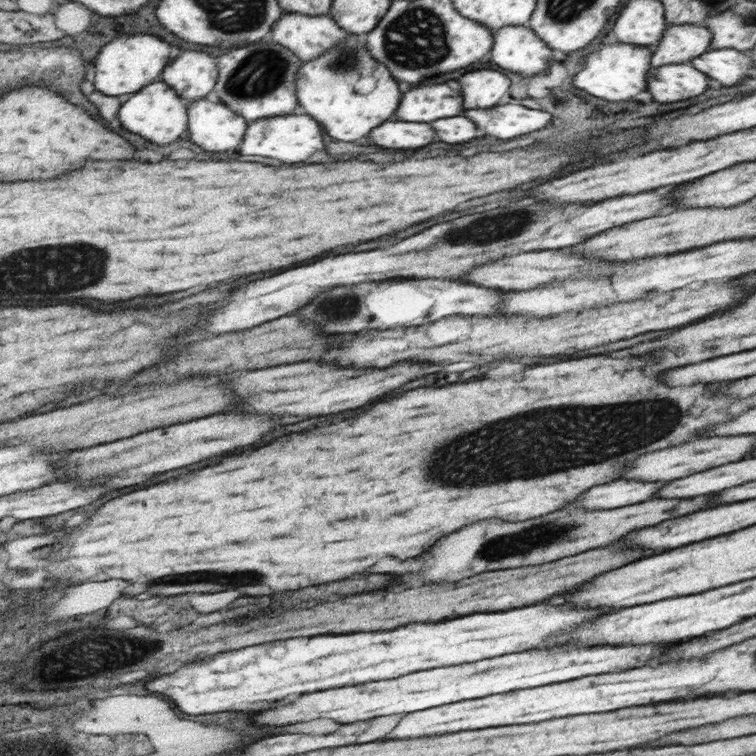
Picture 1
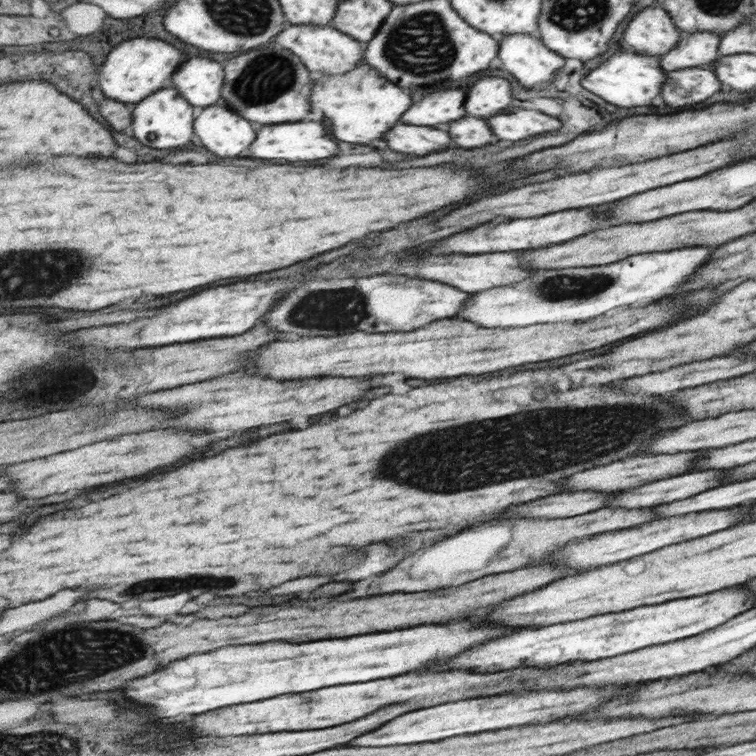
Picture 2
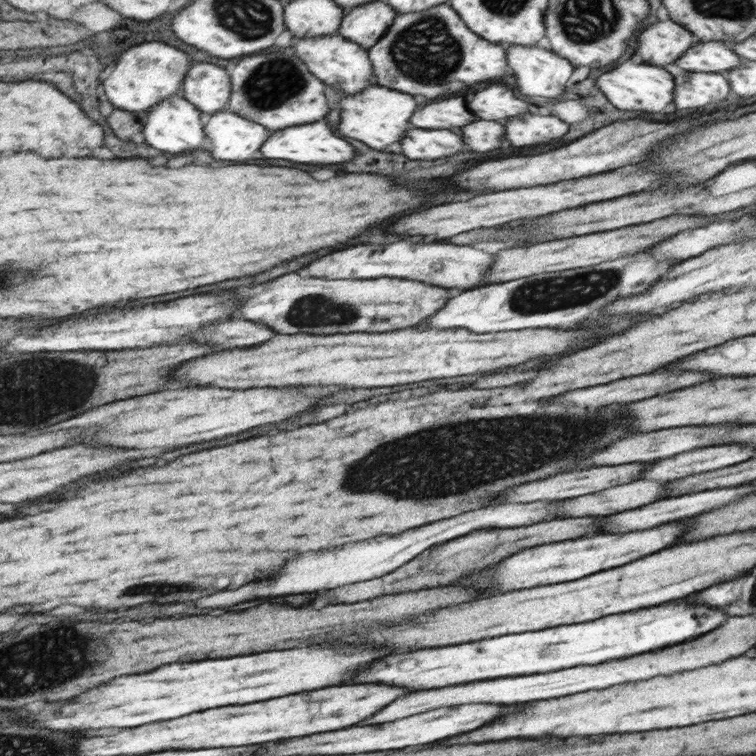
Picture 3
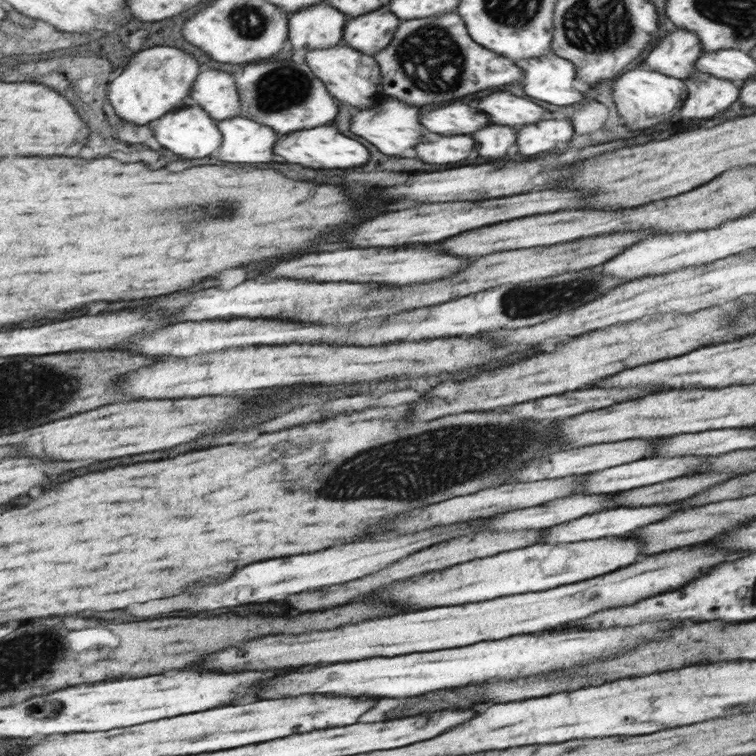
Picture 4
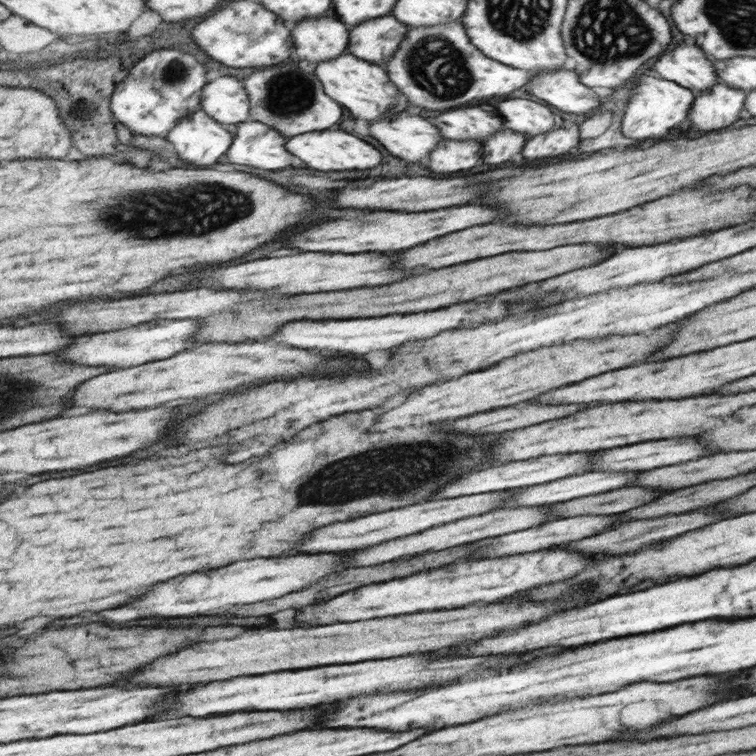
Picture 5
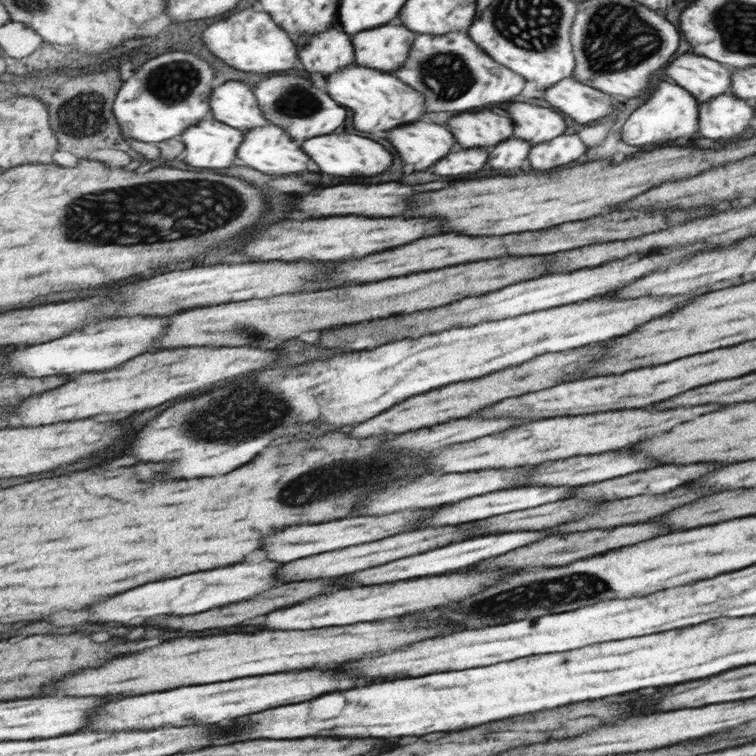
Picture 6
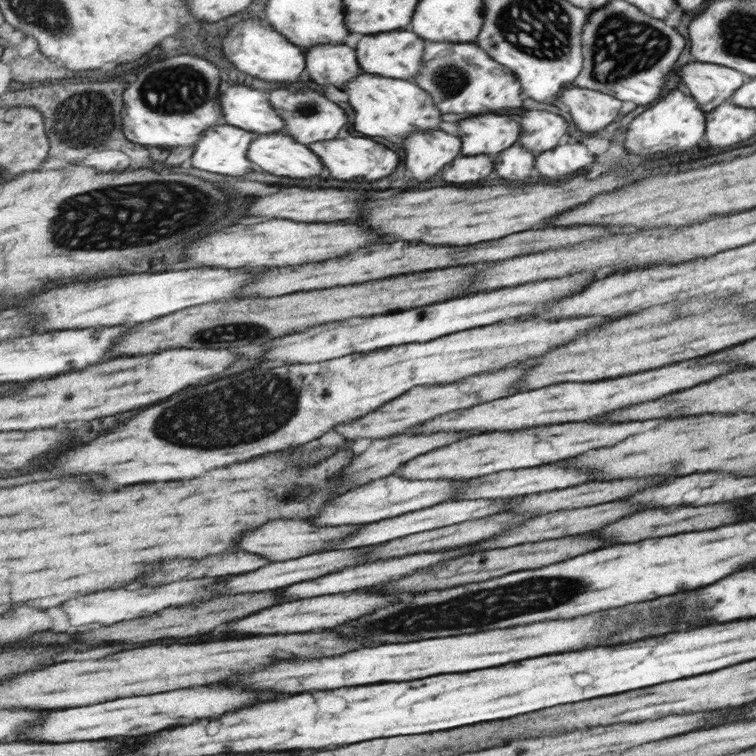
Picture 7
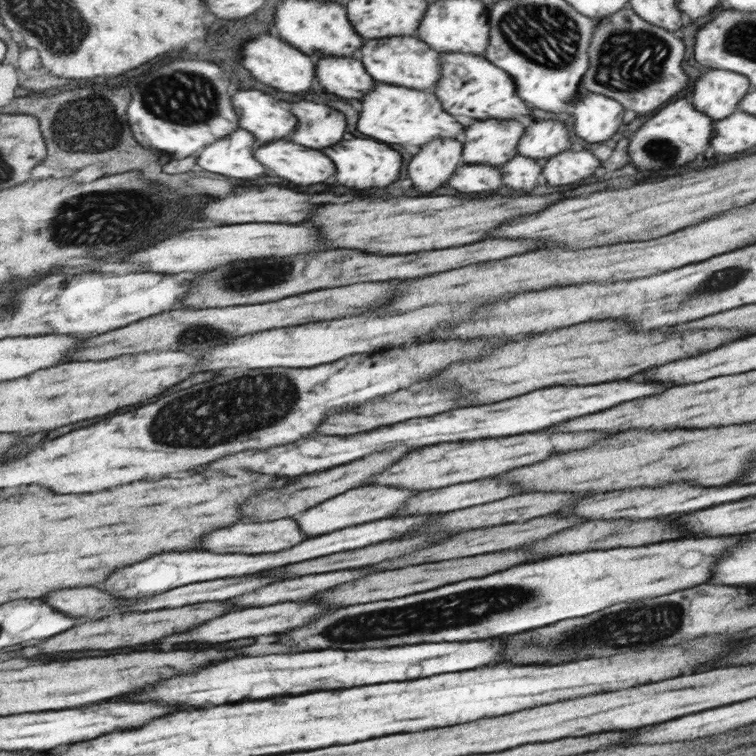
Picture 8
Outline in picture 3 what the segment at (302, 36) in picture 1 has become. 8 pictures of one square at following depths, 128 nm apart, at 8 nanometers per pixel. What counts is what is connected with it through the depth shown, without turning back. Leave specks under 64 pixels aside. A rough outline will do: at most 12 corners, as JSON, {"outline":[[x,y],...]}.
{"outline":[[340,33],[292,38],[314,76],[350,95],[374,83],[369,51]]}

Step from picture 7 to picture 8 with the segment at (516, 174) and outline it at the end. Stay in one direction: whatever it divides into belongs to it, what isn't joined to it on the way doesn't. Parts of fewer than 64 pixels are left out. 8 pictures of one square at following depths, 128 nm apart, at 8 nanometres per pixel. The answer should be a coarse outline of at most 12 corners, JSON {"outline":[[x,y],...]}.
{"outline":[[516,156],[502,166],[506,186],[532,192],[542,166]]}

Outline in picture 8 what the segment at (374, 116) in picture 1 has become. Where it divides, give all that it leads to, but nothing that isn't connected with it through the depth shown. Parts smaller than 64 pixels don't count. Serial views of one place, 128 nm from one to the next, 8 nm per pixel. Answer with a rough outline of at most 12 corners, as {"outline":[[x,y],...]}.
{"outline":[[434,140],[408,164],[420,192],[446,184],[462,158],[456,140]]}

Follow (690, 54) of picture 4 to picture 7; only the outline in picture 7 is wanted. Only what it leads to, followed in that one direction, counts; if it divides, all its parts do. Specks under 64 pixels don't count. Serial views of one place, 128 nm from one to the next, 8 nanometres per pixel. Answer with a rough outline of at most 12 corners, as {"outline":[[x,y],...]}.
{"outline":[[688,58],[680,78],[706,112],[751,77]]}

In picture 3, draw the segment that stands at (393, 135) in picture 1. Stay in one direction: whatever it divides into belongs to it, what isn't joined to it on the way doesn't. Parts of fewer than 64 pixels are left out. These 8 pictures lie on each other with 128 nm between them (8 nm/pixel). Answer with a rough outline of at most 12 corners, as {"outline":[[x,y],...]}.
{"outline":[[412,128],[402,154],[436,160],[458,154],[462,136]]}

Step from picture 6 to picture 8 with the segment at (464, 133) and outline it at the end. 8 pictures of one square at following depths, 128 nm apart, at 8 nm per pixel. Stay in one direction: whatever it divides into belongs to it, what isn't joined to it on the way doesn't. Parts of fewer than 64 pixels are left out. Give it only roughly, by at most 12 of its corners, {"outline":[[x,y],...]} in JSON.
{"outline":[[514,120],[466,126],[466,164],[500,166],[516,156]]}

